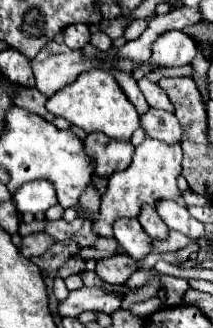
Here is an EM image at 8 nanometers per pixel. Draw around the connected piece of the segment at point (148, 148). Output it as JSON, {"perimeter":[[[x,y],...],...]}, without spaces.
{"perimeter":[[[147,137],[139,147],[135,147],[135,155],[131,165],[125,171],[117,171],[109,177],[107,193],[101,199],[99,215],[93,217],[93,233],[99,237],[113,237],[113,223],[119,217],[135,219],[145,203],[155,205],[161,199],[171,199],[183,203],[183,193],[177,187],[177,177],[181,173],[181,145],[163,145],[157,139]]]}

